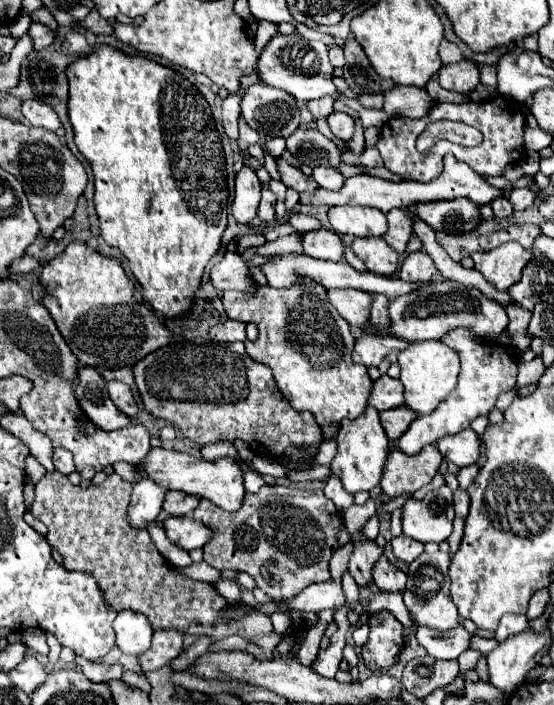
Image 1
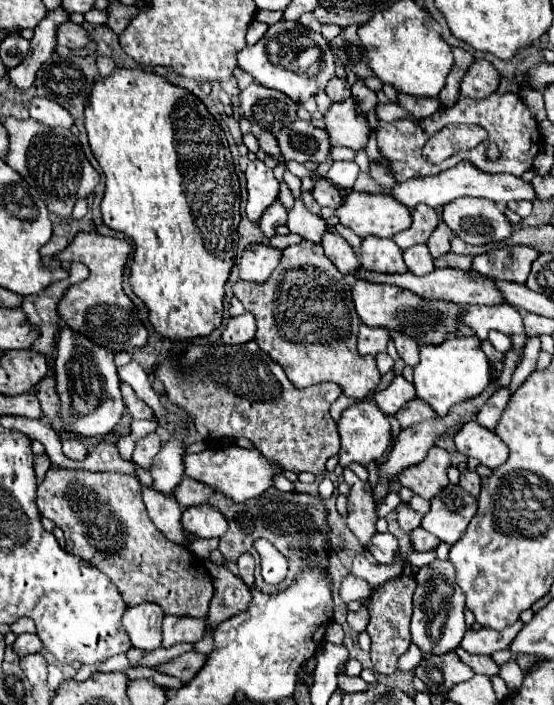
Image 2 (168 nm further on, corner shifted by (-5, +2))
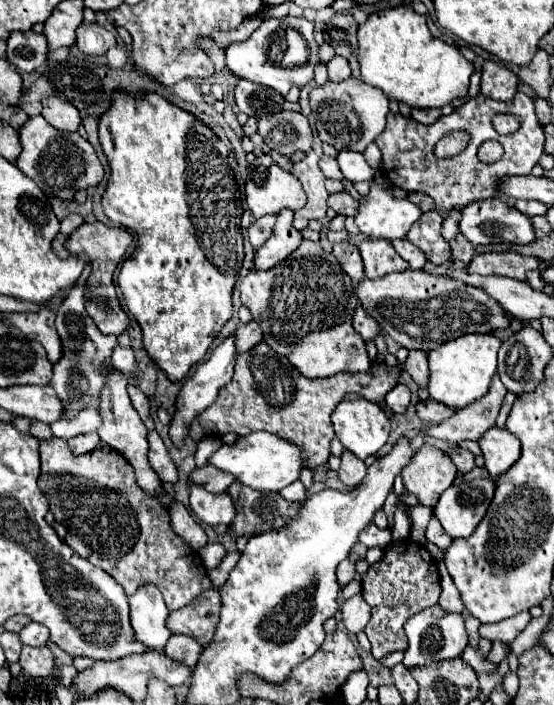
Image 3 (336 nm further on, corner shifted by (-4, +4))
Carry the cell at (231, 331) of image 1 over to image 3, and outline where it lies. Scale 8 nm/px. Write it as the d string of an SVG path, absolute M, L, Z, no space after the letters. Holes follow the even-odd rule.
M252 320L248 324L240 324L238 330L234 332L234 338L236 338L234 342L236 342L238 352L248 352L252 346L256 346L256 344L262 342L262 330Z

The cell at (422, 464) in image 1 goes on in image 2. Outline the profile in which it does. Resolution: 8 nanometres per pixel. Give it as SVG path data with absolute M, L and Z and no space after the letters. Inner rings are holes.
M433 446L423 462L403 470L403 474L399 476L399 482L411 488L415 494L431 500L449 484L449 478L447 478L449 466L451 466L451 458L447 450Z

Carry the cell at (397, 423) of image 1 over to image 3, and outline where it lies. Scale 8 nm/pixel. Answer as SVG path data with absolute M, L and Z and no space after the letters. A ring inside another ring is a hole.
M430 398L430 400L424 400L424 402L416 404L416 414L418 414L420 420L424 420L428 424L438 424L438 422L446 420L448 416L452 416L454 410L450 410L448 406Z

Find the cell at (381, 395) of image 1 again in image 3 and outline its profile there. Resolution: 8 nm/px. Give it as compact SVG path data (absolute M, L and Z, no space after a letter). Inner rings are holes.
M396 384L388 394L386 394L386 404L394 410L394 414L402 414L406 412L406 408L412 402L412 394L408 390L408 386L404 384Z

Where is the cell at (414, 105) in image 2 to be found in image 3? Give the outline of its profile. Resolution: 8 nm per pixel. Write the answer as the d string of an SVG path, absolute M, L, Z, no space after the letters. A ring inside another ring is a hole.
M412 108L412 118L422 124L434 124L440 116L438 108Z

